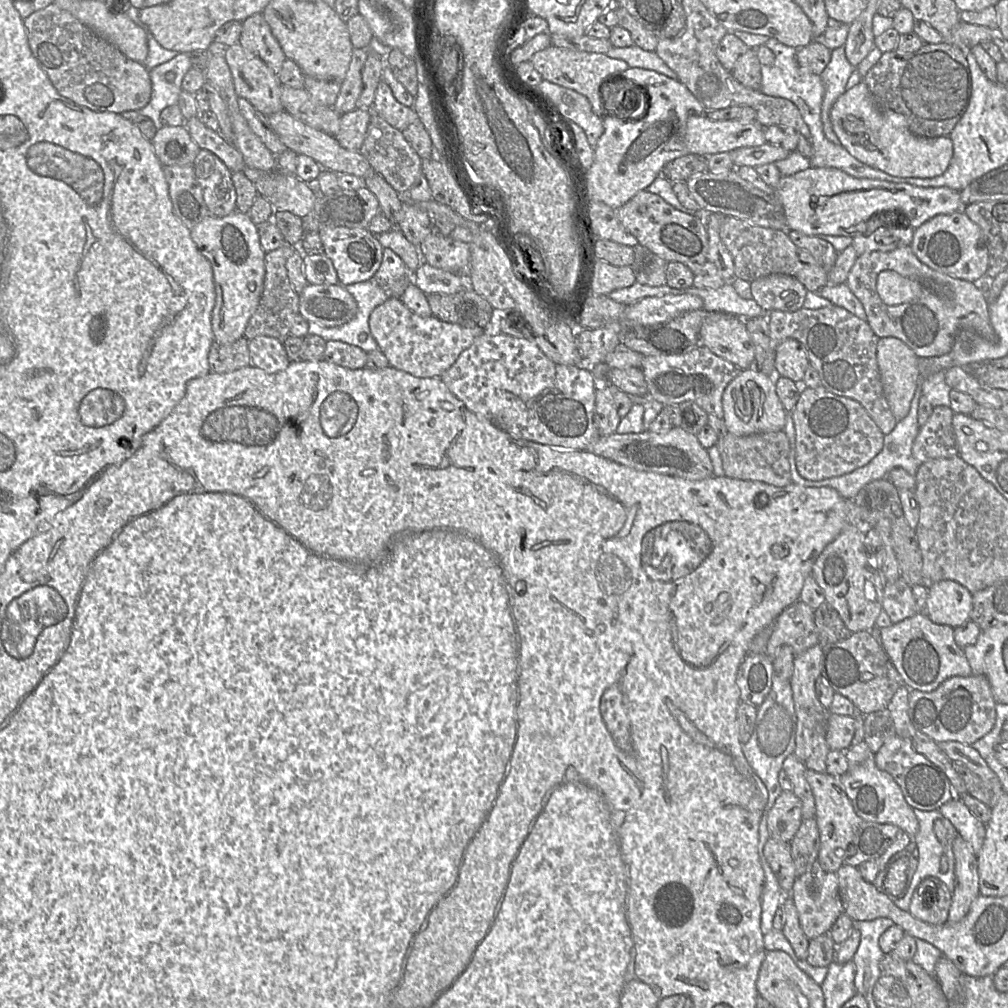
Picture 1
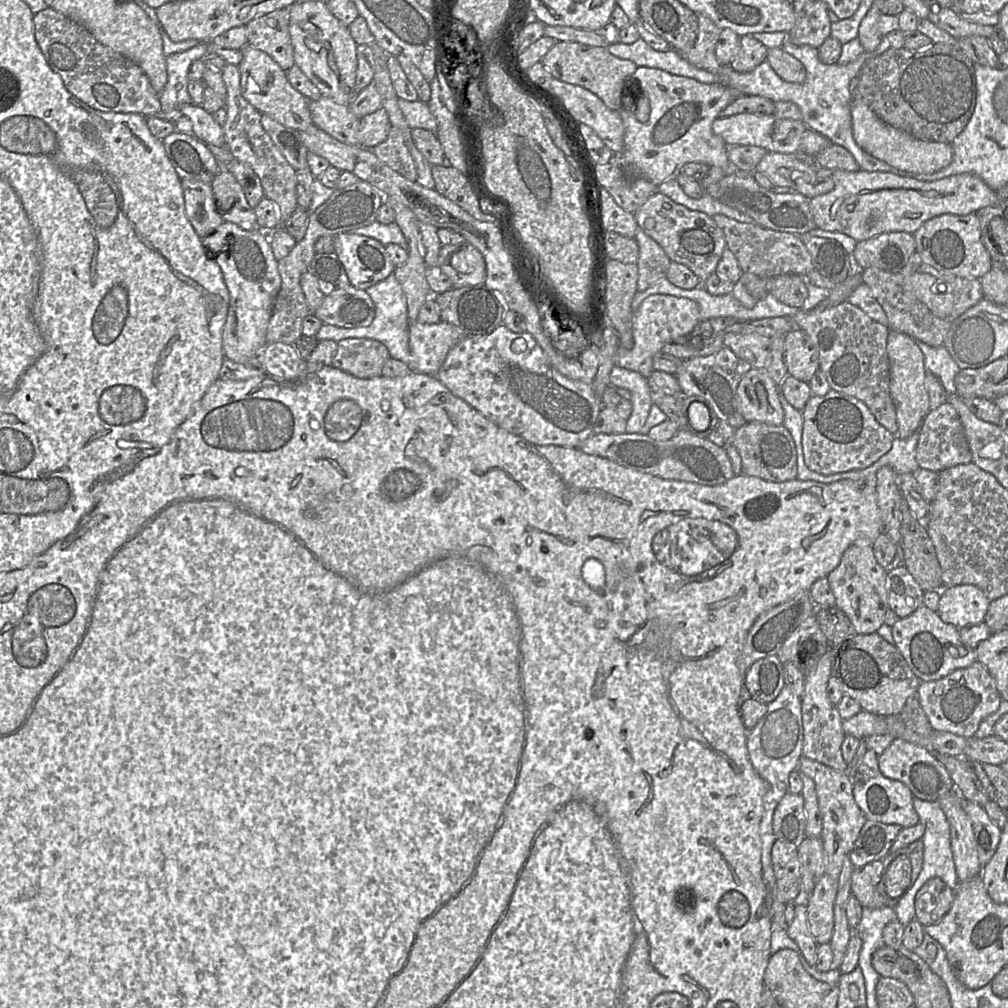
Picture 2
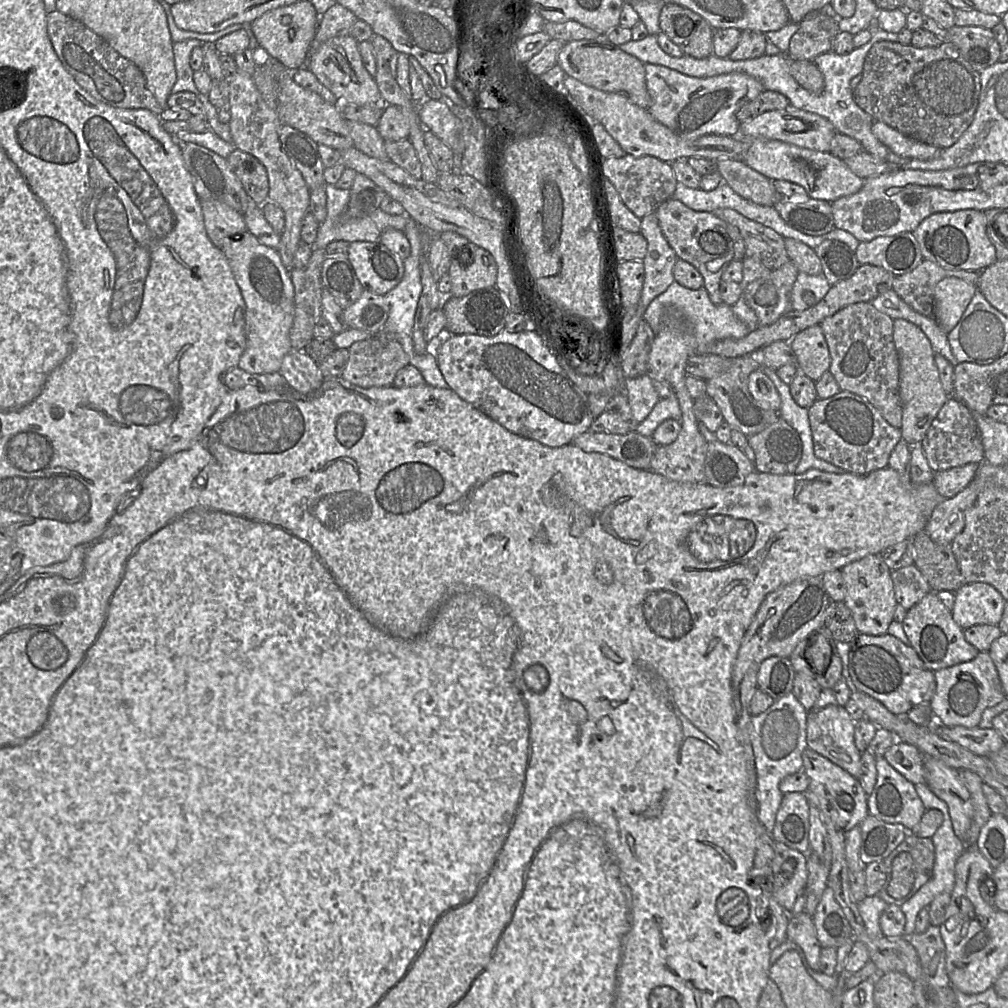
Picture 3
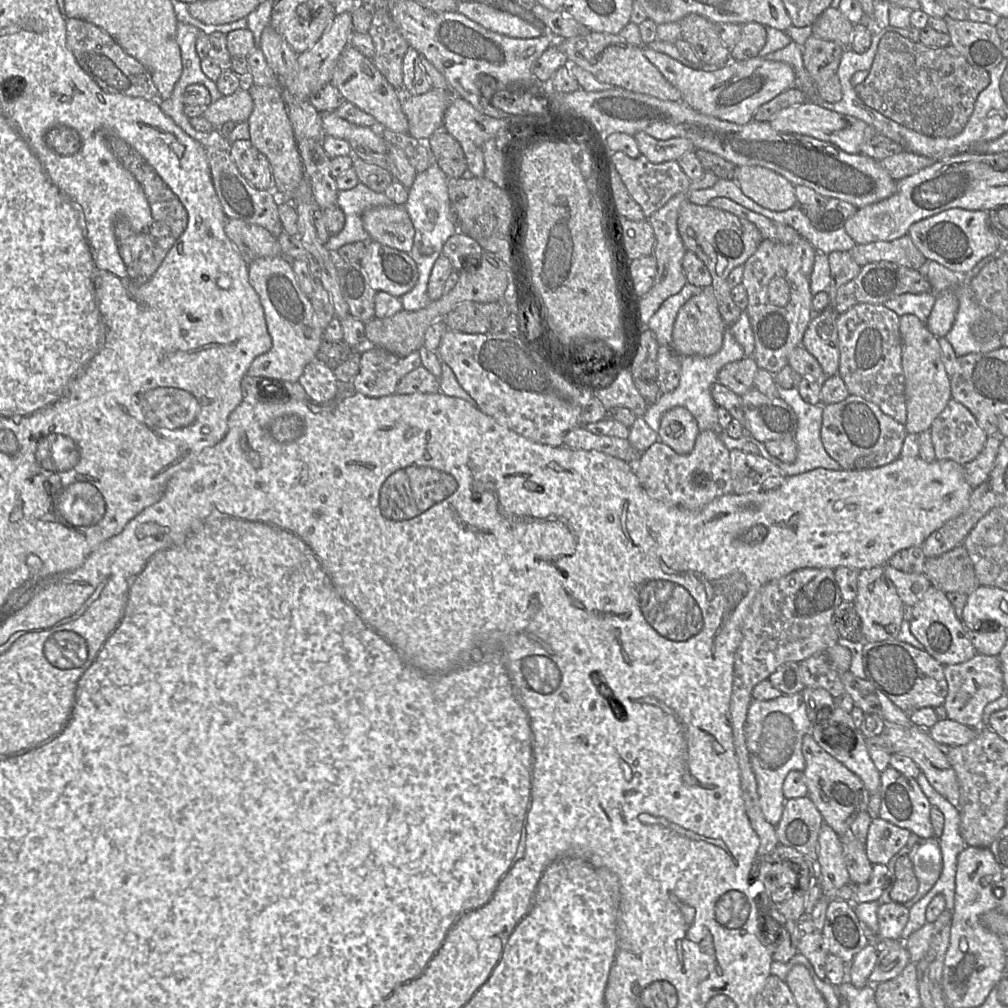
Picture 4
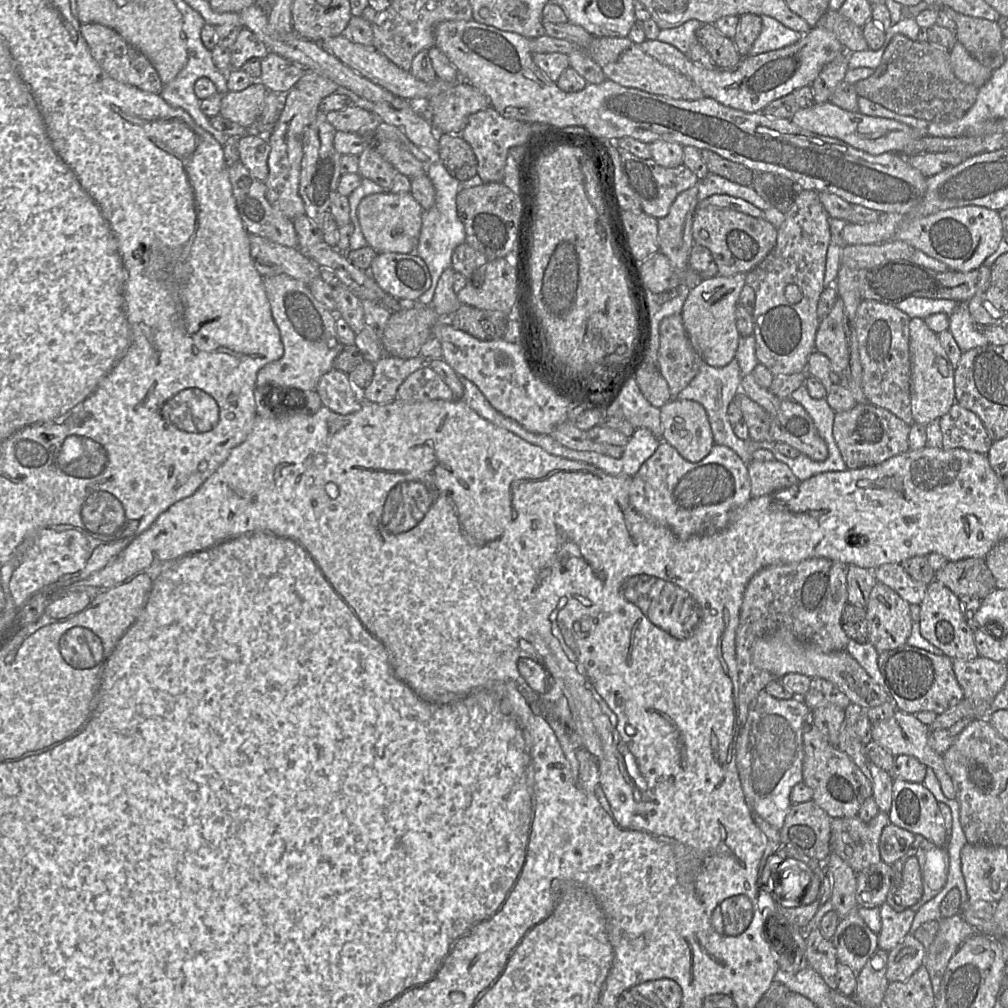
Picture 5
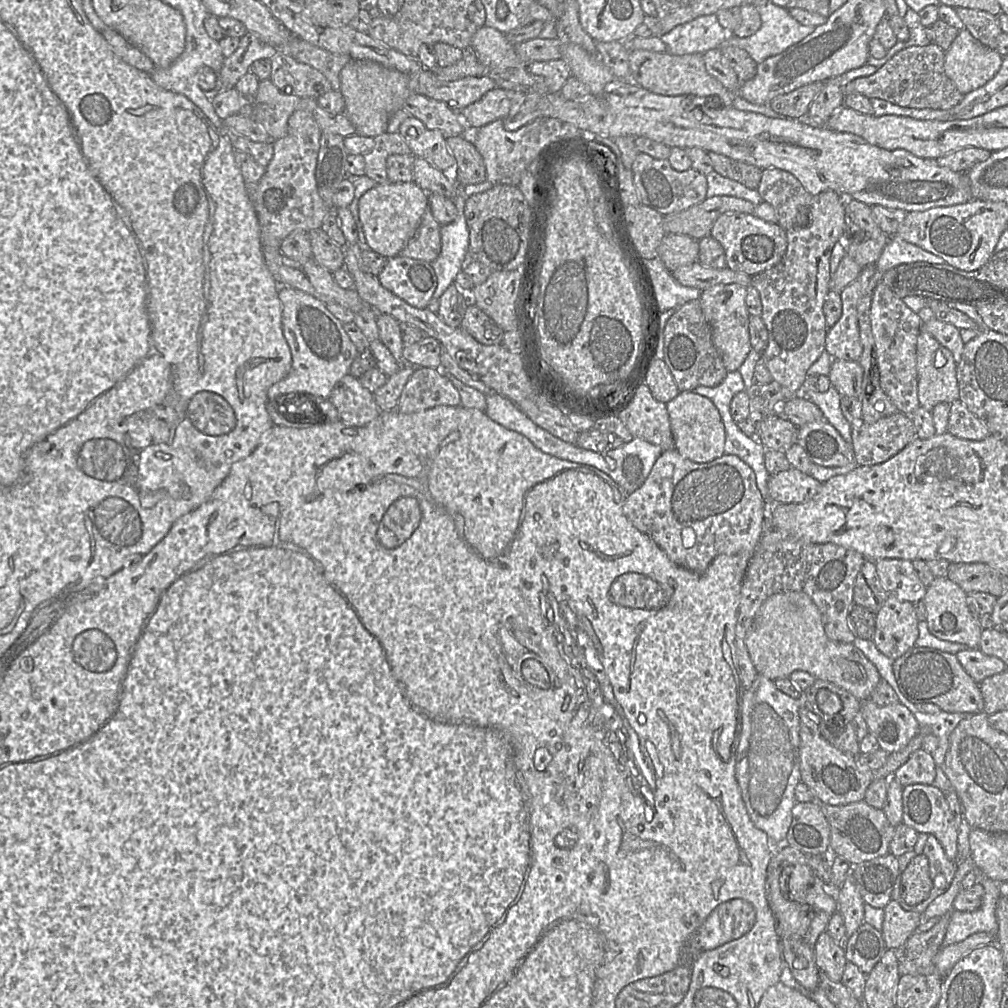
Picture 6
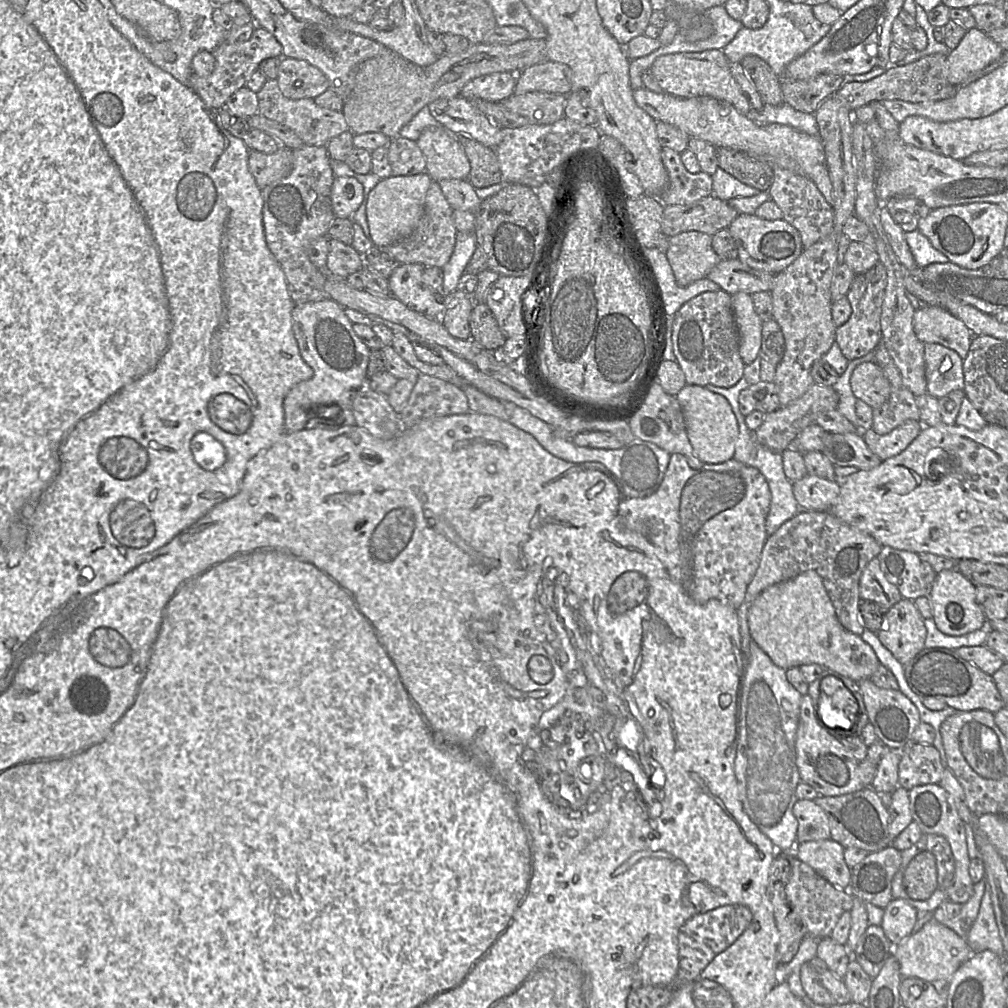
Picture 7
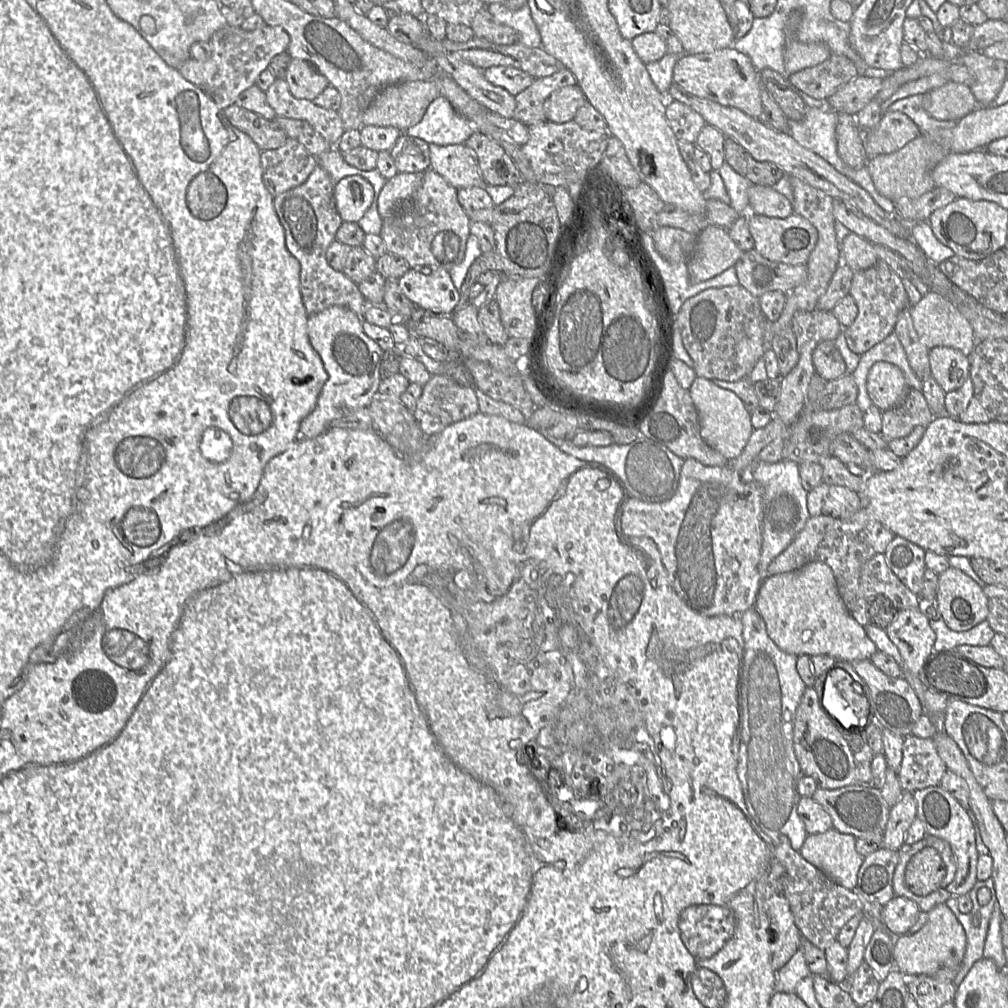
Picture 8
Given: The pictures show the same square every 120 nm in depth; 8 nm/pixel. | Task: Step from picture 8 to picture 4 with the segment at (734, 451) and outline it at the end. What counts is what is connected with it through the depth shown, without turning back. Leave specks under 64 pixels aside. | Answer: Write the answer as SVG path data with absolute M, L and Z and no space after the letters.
M677 406L664 413L657 433L661 442L686 455L693 450L700 429L690 411Z

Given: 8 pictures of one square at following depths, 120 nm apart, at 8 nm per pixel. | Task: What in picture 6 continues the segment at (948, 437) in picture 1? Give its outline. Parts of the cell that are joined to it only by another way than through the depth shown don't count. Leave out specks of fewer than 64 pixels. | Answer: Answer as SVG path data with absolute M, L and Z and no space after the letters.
M958 398L951 403L947 432L955 437L981 441L990 435L986 425Z

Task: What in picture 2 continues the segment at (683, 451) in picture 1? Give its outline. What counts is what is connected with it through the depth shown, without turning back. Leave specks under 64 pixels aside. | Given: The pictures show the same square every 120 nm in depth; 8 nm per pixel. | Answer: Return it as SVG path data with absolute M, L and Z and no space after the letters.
M679 429L666 441L654 440L648 434L641 433L592 434L580 445L580 449L587 454L606 457L624 467L668 480L716 486L735 476L723 447L685 429Z

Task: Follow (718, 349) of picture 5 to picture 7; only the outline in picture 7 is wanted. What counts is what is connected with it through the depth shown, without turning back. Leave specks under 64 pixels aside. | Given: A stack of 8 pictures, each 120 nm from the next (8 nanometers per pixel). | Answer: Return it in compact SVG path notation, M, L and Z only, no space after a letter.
M737 292L731 295L731 305L739 334L739 354L748 365L760 354L763 321L754 309L750 294Z

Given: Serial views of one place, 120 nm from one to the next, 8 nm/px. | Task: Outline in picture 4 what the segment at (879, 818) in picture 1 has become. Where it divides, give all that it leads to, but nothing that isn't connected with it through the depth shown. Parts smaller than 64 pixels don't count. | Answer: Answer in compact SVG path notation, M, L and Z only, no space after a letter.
M891 766L881 772L879 817L921 838L933 838L931 804L914 778Z

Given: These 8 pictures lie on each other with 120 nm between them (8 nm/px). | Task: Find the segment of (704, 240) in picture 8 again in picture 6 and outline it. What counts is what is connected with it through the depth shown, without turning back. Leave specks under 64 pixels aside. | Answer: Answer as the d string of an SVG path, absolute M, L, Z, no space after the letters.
M666 233L658 248L658 256L666 268L676 269L698 262L699 240L684 234Z

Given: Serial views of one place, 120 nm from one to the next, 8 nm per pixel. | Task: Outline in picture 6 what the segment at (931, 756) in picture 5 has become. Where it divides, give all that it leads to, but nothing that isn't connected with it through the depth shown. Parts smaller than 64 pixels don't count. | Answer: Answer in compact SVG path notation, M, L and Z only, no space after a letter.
M871 699L861 701L861 712L881 749L890 753L903 749L915 735L920 725L913 713L897 702L878 706Z

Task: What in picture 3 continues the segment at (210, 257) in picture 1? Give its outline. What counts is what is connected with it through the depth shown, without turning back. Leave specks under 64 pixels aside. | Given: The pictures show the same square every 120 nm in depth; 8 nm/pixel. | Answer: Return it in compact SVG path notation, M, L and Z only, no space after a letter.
M249 232L219 249L229 262L245 303L246 348L238 367L254 374L279 372L283 358L293 350L290 330L295 312L294 286L289 271L276 249L261 244Z

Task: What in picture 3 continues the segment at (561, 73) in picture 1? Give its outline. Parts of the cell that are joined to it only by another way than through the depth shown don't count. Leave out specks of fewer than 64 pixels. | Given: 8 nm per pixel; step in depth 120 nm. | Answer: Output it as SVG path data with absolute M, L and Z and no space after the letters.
M605 34L592 40L566 42L558 54L556 64L567 76L587 86L605 92L624 94L637 106L643 109L650 107L651 99L645 81L645 64L610 42Z

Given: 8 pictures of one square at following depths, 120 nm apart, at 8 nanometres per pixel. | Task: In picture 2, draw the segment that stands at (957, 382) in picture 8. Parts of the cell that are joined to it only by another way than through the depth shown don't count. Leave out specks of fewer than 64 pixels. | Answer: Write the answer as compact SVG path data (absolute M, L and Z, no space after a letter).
M890 330L887 337L886 351L890 366L889 389L895 404L898 424L895 436L905 439L920 429L924 418L931 411L929 395L925 387L924 355L912 337L894 330Z

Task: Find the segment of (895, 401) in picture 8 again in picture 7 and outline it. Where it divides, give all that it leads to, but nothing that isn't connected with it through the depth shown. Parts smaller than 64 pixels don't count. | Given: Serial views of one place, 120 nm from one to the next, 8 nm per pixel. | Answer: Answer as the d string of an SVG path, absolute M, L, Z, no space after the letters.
M876 362L858 365L850 378L854 396L872 408L880 407L890 395L890 384Z

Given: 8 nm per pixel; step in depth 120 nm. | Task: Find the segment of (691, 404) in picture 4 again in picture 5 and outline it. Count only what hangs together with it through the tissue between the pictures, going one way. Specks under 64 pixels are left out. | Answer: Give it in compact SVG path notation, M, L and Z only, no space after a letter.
M736 358L723 367L713 367L704 363L697 375L676 396L677 399L696 401L704 407L709 419L715 444L718 444L719 440L728 441L726 438L731 438L730 432L732 431L730 427L731 423L727 418L727 403L729 405L740 391L741 378L740 367Z

